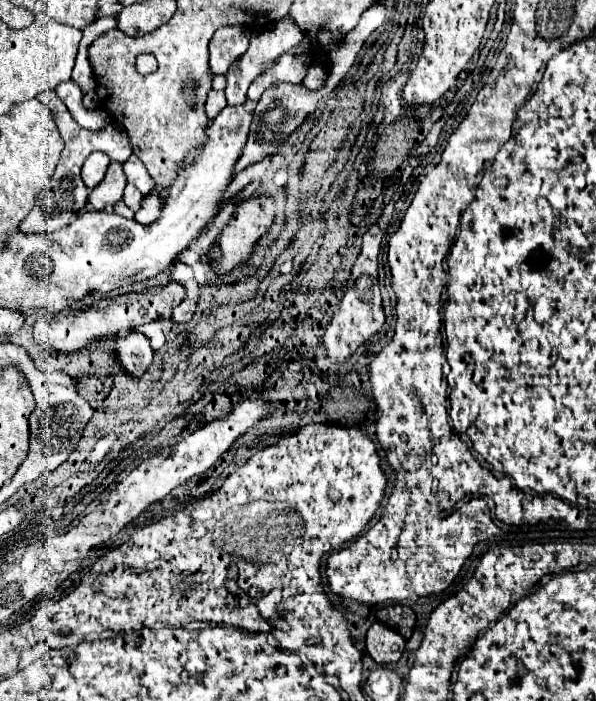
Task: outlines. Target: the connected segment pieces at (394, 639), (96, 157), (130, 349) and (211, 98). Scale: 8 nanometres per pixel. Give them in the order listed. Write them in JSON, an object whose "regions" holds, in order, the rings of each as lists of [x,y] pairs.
{"regions":[[[[376,621],[368,629],[366,649],[368,649],[370,657],[380,665],[396,663],[402,657],[404,639],[394,629],[388,629],[384,623]]],[[[94,151],[86,157],[86,161],[82,165],[81,177],[88,189],[94,189],[102,181],[108,163],[110,163],[108,155],[100,153],[100,151]]],[[[130,331],[126,337],[118,339],[116,353],[124,369],[136,377],[148,369],[148,365],[152,363],[152,355],[154,355],[148,337],[136,331]]],[[[208,91],[208,99],[206,99],[206,115],[210,119],[216,117],[216,113],[220,113],[220,109],[226,105],[226,97],[222,91]]]]}

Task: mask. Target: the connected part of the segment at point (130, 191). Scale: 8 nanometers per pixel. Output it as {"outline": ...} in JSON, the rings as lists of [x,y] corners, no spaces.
{"outline":[[[126,183],[126,189],[124,189],[124,203],[136,211],[140,207],[140,199],[142,199],[142,193],[132,185],[132,183]]]}

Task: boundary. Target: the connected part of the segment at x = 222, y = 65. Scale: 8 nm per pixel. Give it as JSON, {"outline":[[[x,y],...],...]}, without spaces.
{"outline":[[[238,25],[220,27],[210,41],[210,69],[218,75],[224,75],[230,63],[234,63],[248,47],[250,29]]]}

